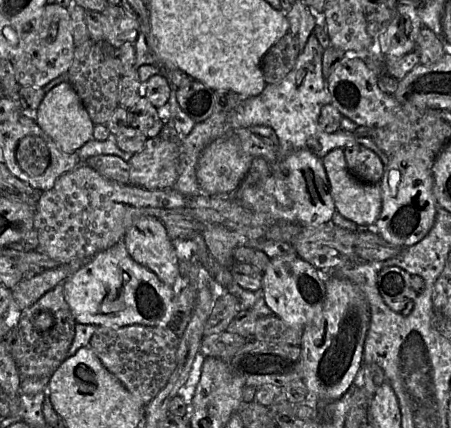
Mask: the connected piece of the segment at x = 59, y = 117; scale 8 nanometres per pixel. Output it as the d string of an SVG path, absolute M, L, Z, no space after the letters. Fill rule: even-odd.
M68 81L62 82L47 92L35 112L39 127L66 153L77 152L93 139L92 123L79 96Z

